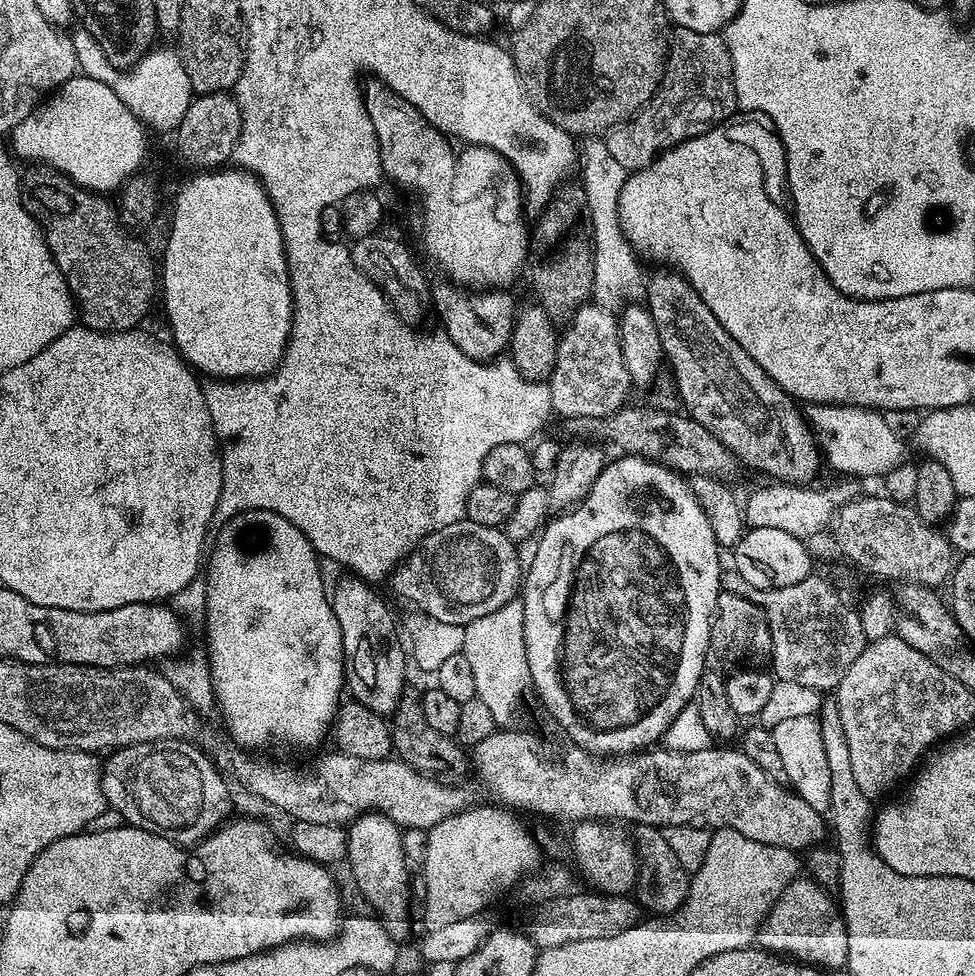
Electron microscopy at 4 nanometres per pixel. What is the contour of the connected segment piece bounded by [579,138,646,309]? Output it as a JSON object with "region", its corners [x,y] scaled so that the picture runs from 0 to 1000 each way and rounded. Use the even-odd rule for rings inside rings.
{"region":[[[603,141],[598,144],[597,170],[598,166],[599,173],[596,174],[594,183],[601,195],[609,268],[606,306],[622,317],[629,315],[628,307],[632,311],[637,310],[636,313],[641,309],[659,308],[663,303],[663,283],[662,280],[656,280],[657,267],[638,240],[634,223],[634,203],[642,183],[640,171],[626,159],[626,154],[615,141]]]}

